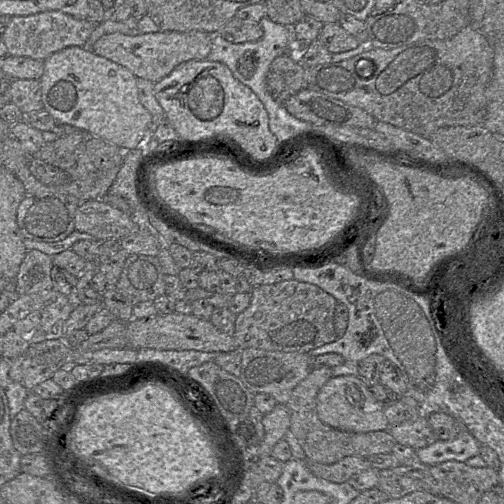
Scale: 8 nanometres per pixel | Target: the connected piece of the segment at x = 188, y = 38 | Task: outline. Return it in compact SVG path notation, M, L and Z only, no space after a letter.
M157 31L136 35L112 33L100 37L92 45L91 51L124 67L136 78L156 83L185 61L206 59L212 47L213 35L215 34L208 34L203 31Z

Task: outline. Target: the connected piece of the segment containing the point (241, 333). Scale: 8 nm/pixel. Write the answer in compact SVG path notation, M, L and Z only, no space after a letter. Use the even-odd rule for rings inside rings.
M295 279L252 288L249 306L236 316L232 337L236 350L257 348L308 353L337 339L334 329L336 299L320 287Z

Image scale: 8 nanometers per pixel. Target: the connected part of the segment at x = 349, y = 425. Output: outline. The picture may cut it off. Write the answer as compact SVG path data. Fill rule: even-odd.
M358 375L332 376L319 390L316 397L316 411L319 419L341 431L366 433L377 430L389 430L384 407L371 392L370 387Z

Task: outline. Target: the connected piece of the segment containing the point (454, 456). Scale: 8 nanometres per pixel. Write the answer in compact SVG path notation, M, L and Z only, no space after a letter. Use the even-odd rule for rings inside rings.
M461 423L461 431L454 439L437 439L432 444L415 450L420 462L426 465L456 460L473 467L485 467L487 463L480 455L480 448L481 444Z

